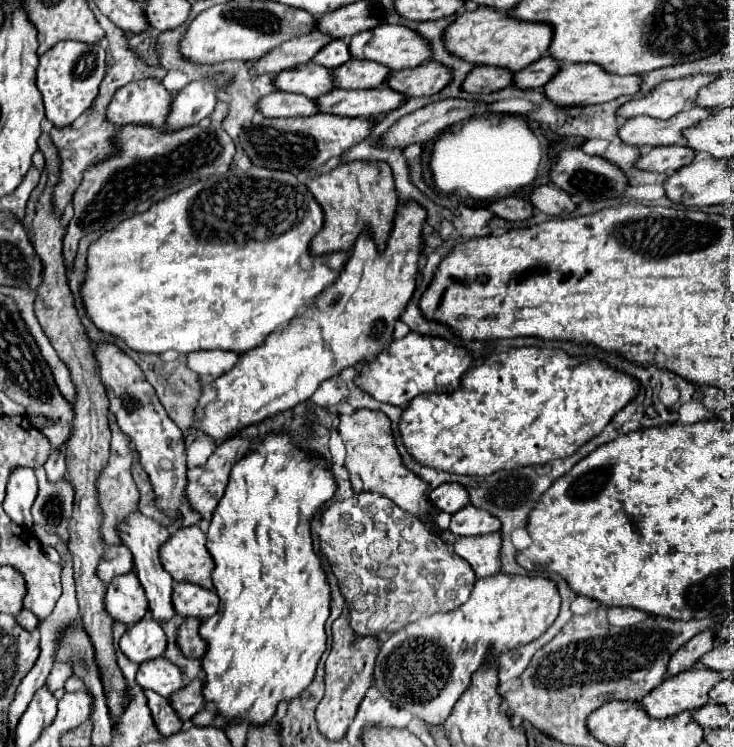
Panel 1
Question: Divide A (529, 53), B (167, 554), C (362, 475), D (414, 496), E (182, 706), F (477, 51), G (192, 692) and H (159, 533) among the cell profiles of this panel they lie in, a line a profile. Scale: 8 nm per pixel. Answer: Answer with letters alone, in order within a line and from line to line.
A F
B
C D
E G
H

